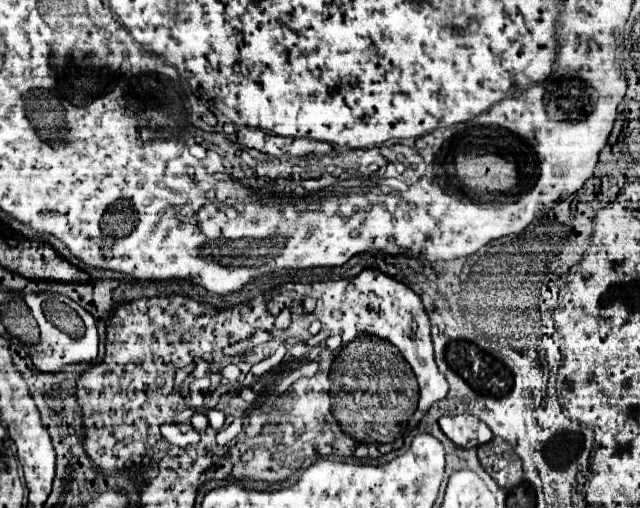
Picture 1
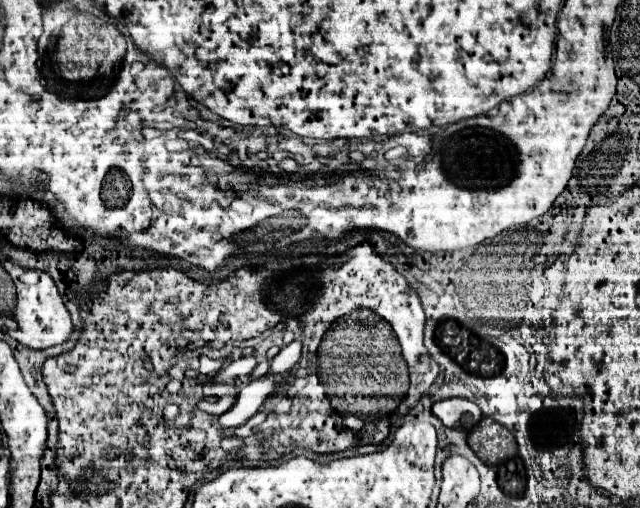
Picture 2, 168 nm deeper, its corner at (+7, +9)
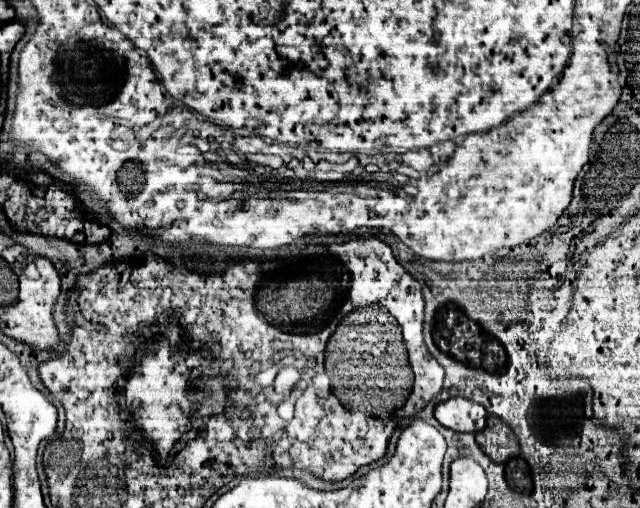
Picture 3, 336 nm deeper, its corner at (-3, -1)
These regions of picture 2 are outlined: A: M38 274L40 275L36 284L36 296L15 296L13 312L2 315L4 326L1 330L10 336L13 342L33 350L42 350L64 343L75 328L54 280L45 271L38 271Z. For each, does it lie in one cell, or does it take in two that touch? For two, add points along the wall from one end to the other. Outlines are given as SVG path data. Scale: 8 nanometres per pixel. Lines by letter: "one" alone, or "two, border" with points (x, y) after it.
A: one

